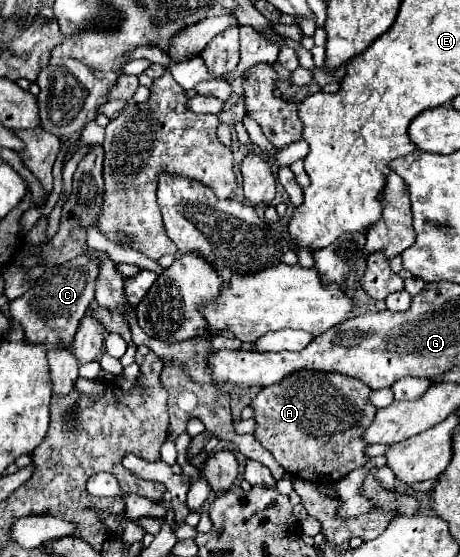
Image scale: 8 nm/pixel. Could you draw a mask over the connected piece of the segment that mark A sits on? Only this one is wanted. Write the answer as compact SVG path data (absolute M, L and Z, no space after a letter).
M302 369L302 371L296 371L292 373L290 377L284 377L280 383L274 383L274 385L268 385L264 387L250 403L250 407L254 409L254 421L256 421L256 429L254 429L254 437L274 455L274 459L284 467L286 473L294 475L294 477L300 477L304 481L310 481L310 483L336 483L340 481L344 475L348 475L350 471L362 467L368 457L364 455L364 449L366 449L366 443L362 441L362 433L368 429L368 425L374 421L374 415L376 415L376 409L374 405L370 405L370 395L372 389L368 389L366 385L362 385L362 381L354 379L354 377L346 377L342 373L322 373L322 371L308 371L308 369Z

